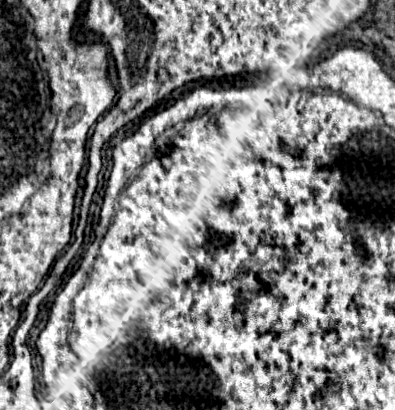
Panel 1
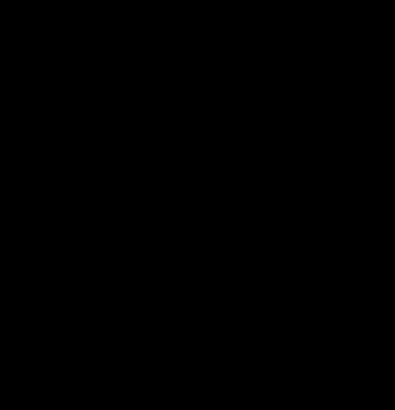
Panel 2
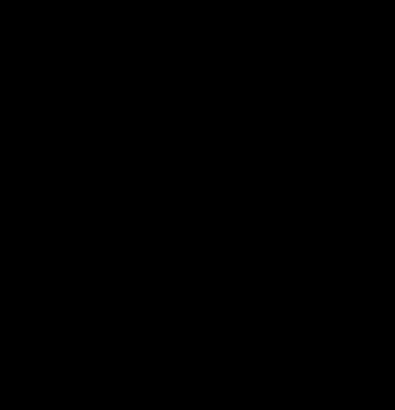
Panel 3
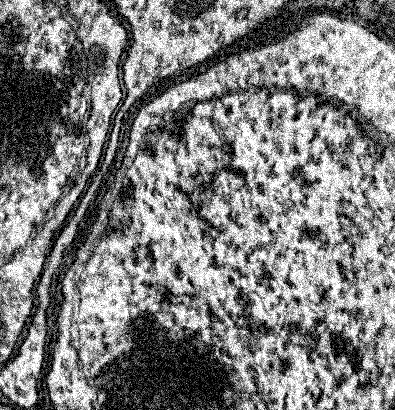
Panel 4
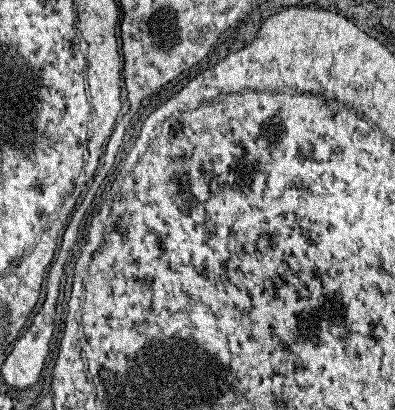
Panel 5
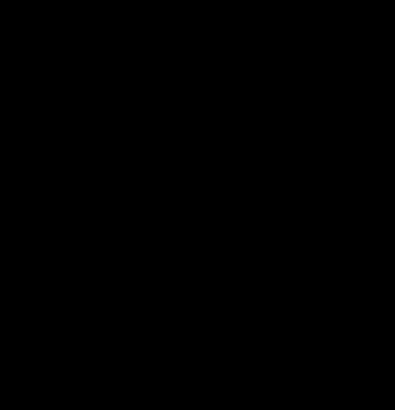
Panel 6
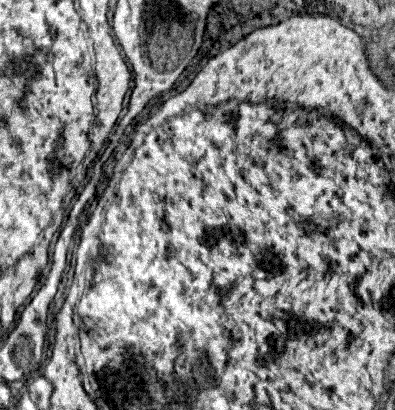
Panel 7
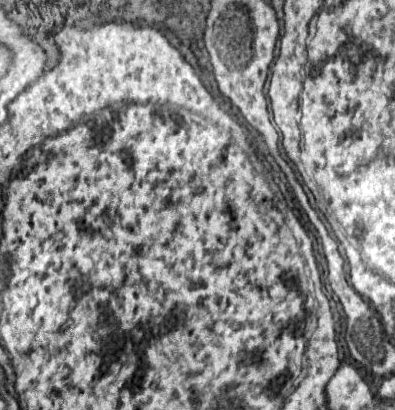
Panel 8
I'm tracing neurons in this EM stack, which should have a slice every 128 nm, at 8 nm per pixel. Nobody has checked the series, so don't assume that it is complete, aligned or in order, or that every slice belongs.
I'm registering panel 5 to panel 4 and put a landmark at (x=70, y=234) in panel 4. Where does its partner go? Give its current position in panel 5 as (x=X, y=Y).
(x=77, y=231)

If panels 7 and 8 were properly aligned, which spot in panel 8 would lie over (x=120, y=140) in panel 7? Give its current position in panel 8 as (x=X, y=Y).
(x=271, y=148)

